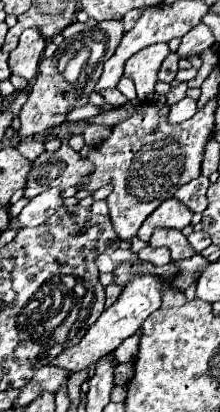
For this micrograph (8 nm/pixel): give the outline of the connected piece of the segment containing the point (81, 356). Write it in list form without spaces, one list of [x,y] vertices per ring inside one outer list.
[[[143,276],[143,278],[137,278],[131,284],[127,284],[123,288],[121,296],[117,298],[117,302],[111,308],[107,308],[99,316],[99,320],[87,330],[85,338],[77,346],[63,350],[63,354],[59,358],[51,360],[51,364],[55,364],[55,366],[59,366],[59,368],[73,374],[73,372],[79,372],[79,370],[95,364],[105,354],[113,352],[125,338],[133,336],[141,328],[141,324],[147,320],[147,316],[151,316],[159,308],[159,304],[161,304],[161,286],[163,286],[161,280],[155,278],[155,276]]]

